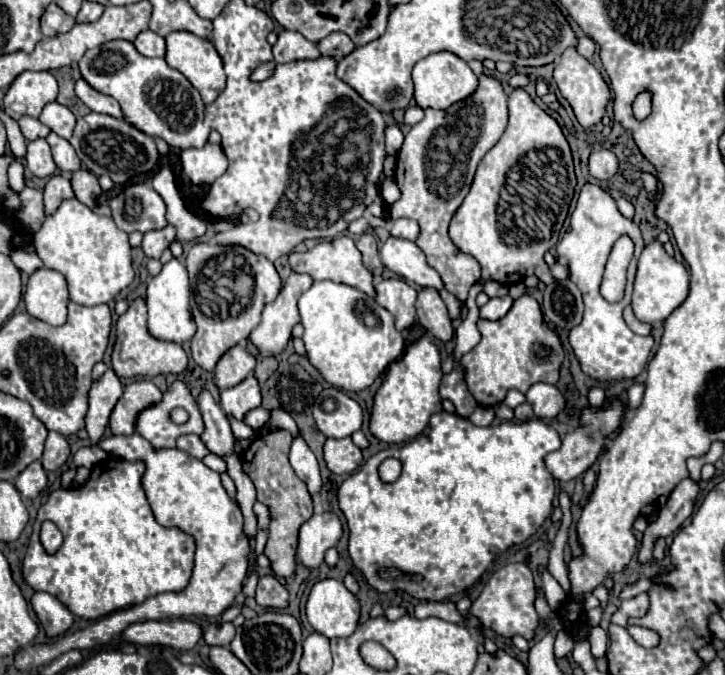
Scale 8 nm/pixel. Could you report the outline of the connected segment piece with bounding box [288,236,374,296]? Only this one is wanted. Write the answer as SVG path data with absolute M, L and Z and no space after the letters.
M338 236L332 242L320 242L312 250L306 250L302 254L290 254L288 264L294 272L298 274L308 274L312 280L332 280L332 282L342 282L352 288L358 288L360 292L374 296L374 286L372 286L372 274L370 270L362 264L362 254L358 252L354 240L350 236Z

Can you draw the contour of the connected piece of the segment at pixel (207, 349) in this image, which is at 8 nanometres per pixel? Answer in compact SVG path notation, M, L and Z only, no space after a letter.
M198 242L186 256L186 270L190 276L192 316L198 324L198 332L192 338L192 358L204 370L214 370L220 356L240 340L246 340L260 324L262 308L278 296L282 282L268 258L256 256L240 246L212 246Z

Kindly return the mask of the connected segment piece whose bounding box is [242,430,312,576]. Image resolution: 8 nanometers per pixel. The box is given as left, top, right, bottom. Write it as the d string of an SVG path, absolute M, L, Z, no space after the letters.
M276 430L276 432L268 432L264 436L258 436L248 446L248 450L244 450L244 454L242 454L244 472L254 482L256 492L258 492L258 500L268 504L270 514L272 514L264 554L270 558L270 566L276 576L292 576L294 574L298 530L312 514L312 496L310 496L306 484L300 478L296 478L296 472L292 470L292 466L288 462L290 442L292 442L290 432Z

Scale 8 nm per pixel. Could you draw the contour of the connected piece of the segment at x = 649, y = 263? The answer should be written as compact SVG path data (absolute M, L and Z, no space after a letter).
M650 242L638 260L638 272L634 280L634 294L632 294L632 310L634 316L644 324L662 324L688 296L688 270L668 256L660 242Z

